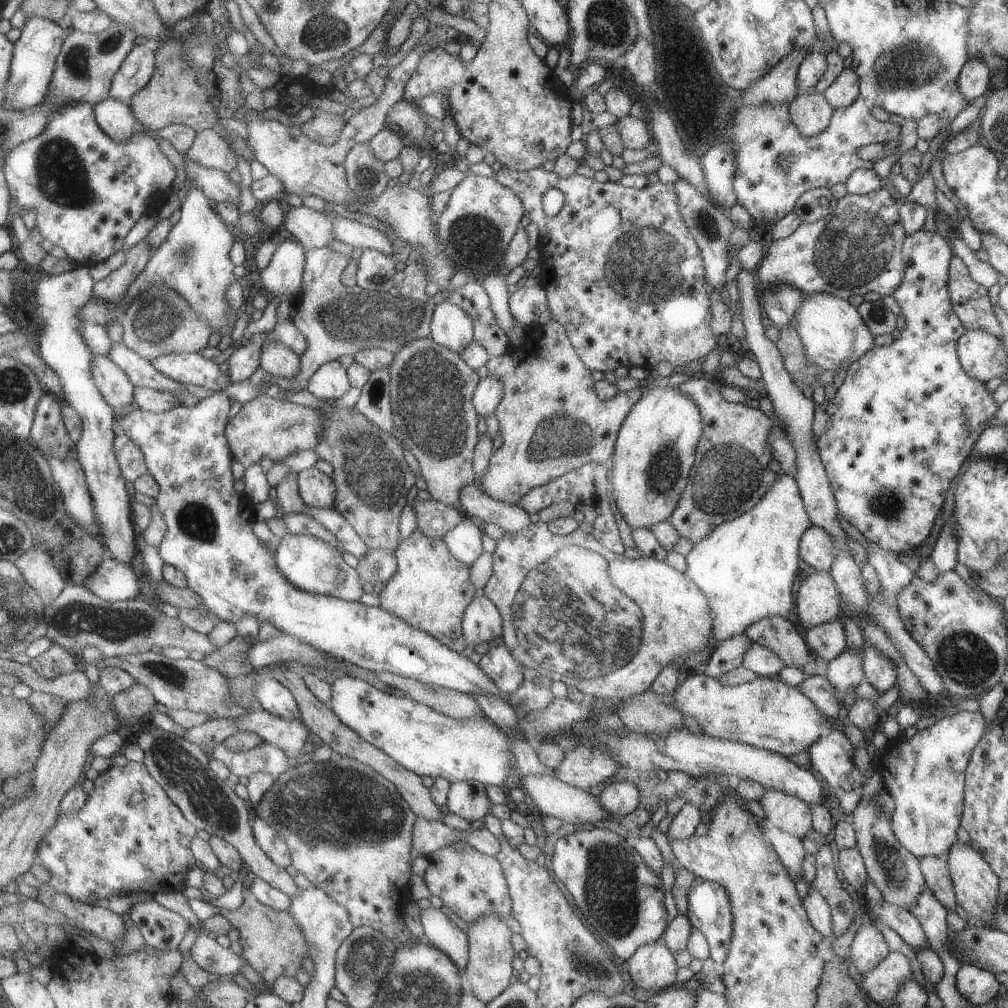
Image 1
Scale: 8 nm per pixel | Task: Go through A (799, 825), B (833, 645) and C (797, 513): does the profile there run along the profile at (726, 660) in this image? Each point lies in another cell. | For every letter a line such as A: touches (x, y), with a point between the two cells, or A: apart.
A: apart
B: apart
C: touches (716, 645)

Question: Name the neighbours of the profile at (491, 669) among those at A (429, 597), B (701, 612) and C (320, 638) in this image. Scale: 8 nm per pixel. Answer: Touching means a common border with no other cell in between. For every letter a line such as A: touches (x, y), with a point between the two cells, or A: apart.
A: apart
B: touches (513, 656)
C: touches (491, 679)

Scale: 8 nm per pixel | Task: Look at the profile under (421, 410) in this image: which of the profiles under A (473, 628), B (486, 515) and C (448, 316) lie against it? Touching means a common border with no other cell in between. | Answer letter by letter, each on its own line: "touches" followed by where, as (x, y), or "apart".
A: apart
B: touches (462, 489)
C: touches (444, 345)

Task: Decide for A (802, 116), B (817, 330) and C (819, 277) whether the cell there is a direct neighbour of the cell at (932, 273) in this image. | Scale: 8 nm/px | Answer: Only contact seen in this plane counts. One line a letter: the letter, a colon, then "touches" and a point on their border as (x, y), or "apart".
A: apart
B: touches (860, 356)
C: touches (902, 265)

